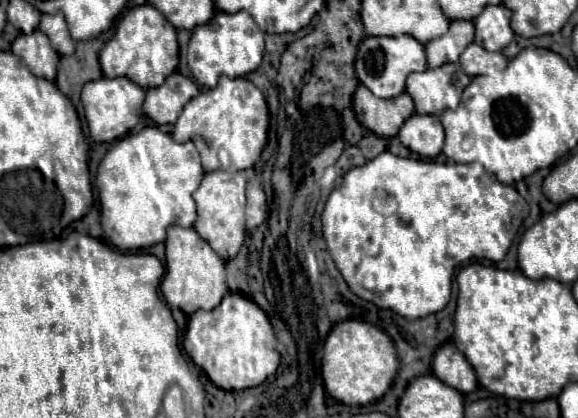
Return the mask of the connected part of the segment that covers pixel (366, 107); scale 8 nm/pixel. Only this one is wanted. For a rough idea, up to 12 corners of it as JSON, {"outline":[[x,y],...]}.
{"outline":[[360,85],[358,121],[378,137],[394,137],[414,113],[408,93],[378,99]]}

